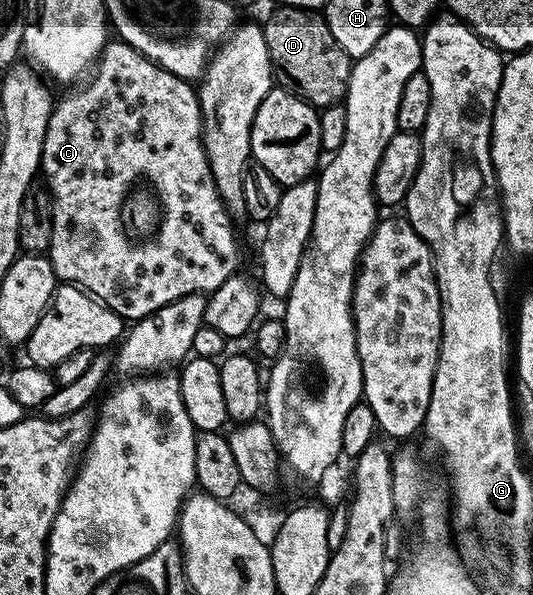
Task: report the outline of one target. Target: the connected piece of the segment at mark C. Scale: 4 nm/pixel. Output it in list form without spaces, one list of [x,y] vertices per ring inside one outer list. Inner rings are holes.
[[[109,41],[105,46],[103,46],[102,51],[99,52],[99,57],[97,62],[94,64],[93,72],[95,71],[95,80],[92,83],[87,83],[84,87],[76,86],[74,89],[76,91],[71,91],[63,100],[56,102],[51,108],[51,116],[49,117],[49,125],[45,129],[45,145],[43,146],[43,162],[41,164],[41,175],[42,178],[47,178],[45,180],[45,186],[48,191],[51,192],[51,212],[53,213],[53,233],[51,234],[51,250],[49,252],[49,258],[53,269],[55,270],[56,280],[62,281],[64,283],[73,283],[76,287],[82,287],[88,295],[91,295],[94,299],[100,299],[106,307],[113,309],[113,313],[117,313],[125,321],[134,321],[137,319],[143,319],[149,313],[153,313],[157,309],[161,309],[161,305],[169,305],[173,301],[177,301],[181,297],[186,295],[194,295],[196,293],[210,293],[215,291],[230,275],[236,274],[237,268],[235,267],[239,263],[239,247],[235,244],[235,227],[236,224],[233,222],[230,213],[223,207],[223,202],[221,197],[217,193],[217,185],[213,181],[213,173],[211,172],[211,166],[207,160],[207,150],[203,148],[203,114],[199,108],[199,96],[197,94],[196,88],[192,86],[188,80],[177,77],[173,73],[169,73],[165,69],[158,67],[153,61],[149,61],[141,53],[137,53],[137,49],[133,49],[130,45],[122,41]],[[135,183],[135,187],[140,191],[140,195],[135,199],[135,207],[139,211],[143,211],[139,215],[139,220],[136,221],[135,227],[139,231],[147,231],[155,223],[155,243],[146,243],[145,240],[139,239],[134,243],[133,240],[127,236],[127,223],[123,220],[123,202],[127,199],[127,194],[131,191],[131,186]],[[150,191],[155,191],[155,207],[160,211],[160,215],[156,217],[153,212],[147,211],[151,207],[151,195]]]

